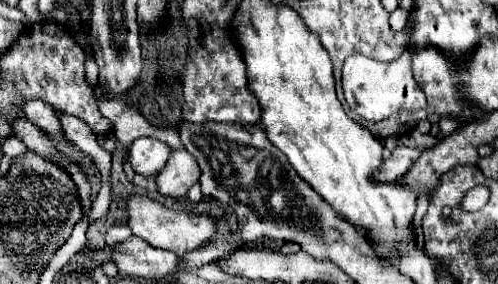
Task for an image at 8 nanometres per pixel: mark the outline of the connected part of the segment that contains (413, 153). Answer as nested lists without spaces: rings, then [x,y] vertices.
[[[399,144],[393,150],[391,158],[387,158],[383,162],[383,166],[381,166],[381,170],[377,172],[375,178],[381,180],[381,182],[385,182],[385,180],[395,180],[395,178],[405,176],[411,170],[411,166],[419,160],[419,156],[423,152],[425,152],[425,148],[409,148],[409,146]]]

